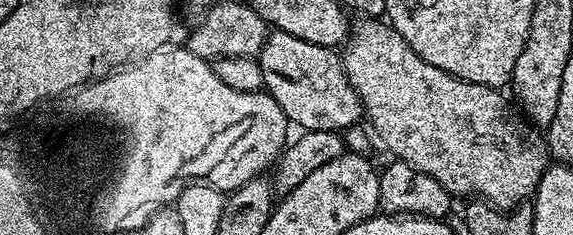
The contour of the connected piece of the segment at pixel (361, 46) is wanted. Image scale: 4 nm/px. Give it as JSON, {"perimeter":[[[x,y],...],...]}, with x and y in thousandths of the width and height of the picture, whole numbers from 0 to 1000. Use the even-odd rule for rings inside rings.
{"perimeter":[[[634,85],[621,128],[618,115],[595,243],[599,302],[627,413],[639,515],[654,532],[653,566],[668,583],[695,685],[756,749],[789,834],[822,826],[815,834],[834,834],[874,894],[897,894],[932,830],[958,702],[949,574],[890,430],[885,438],[866,370],[813,349],[756,289],[668,85]]]}

